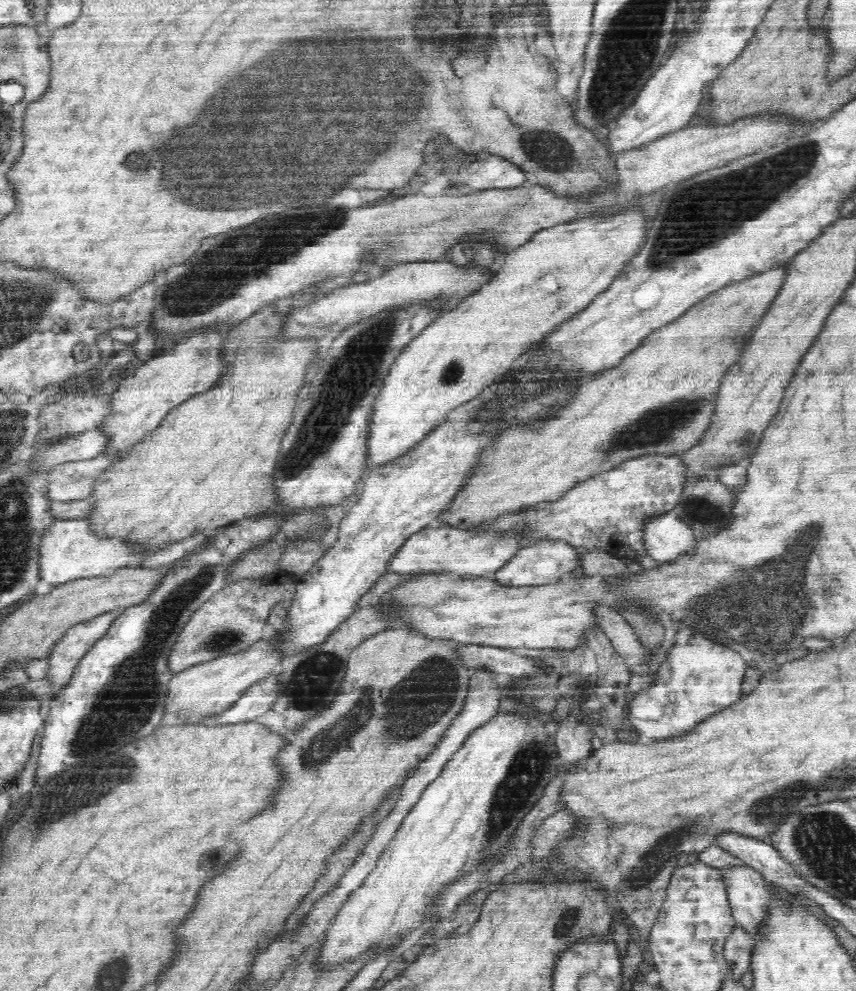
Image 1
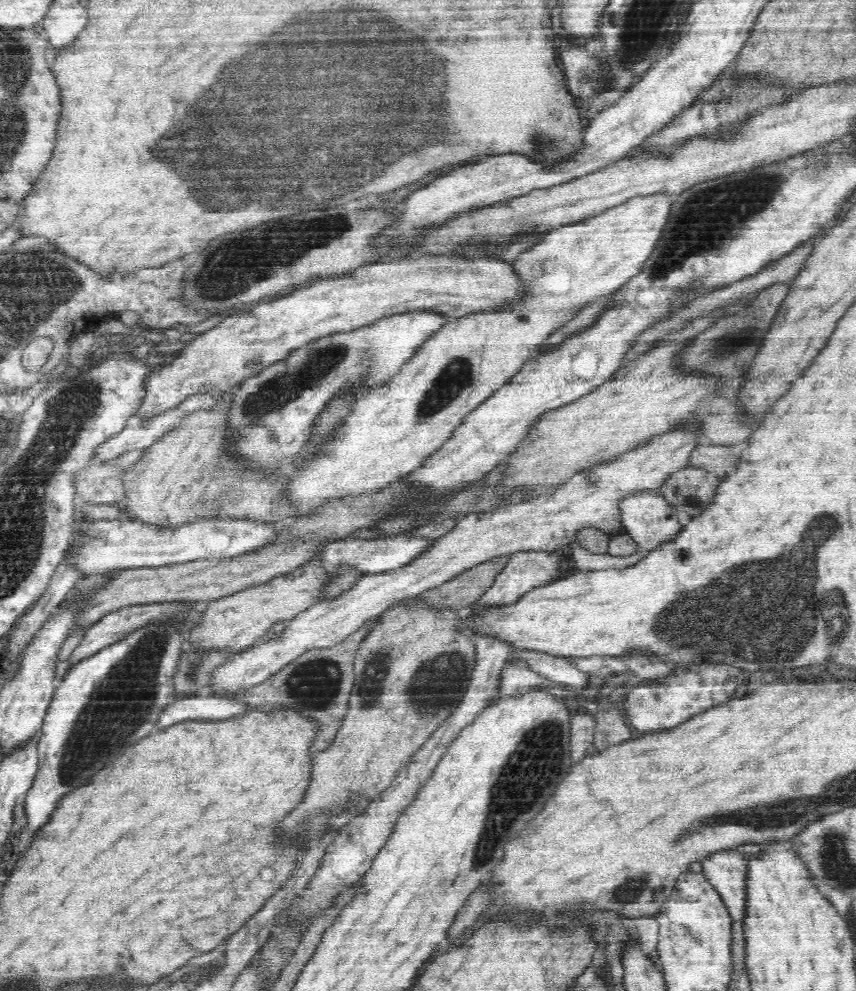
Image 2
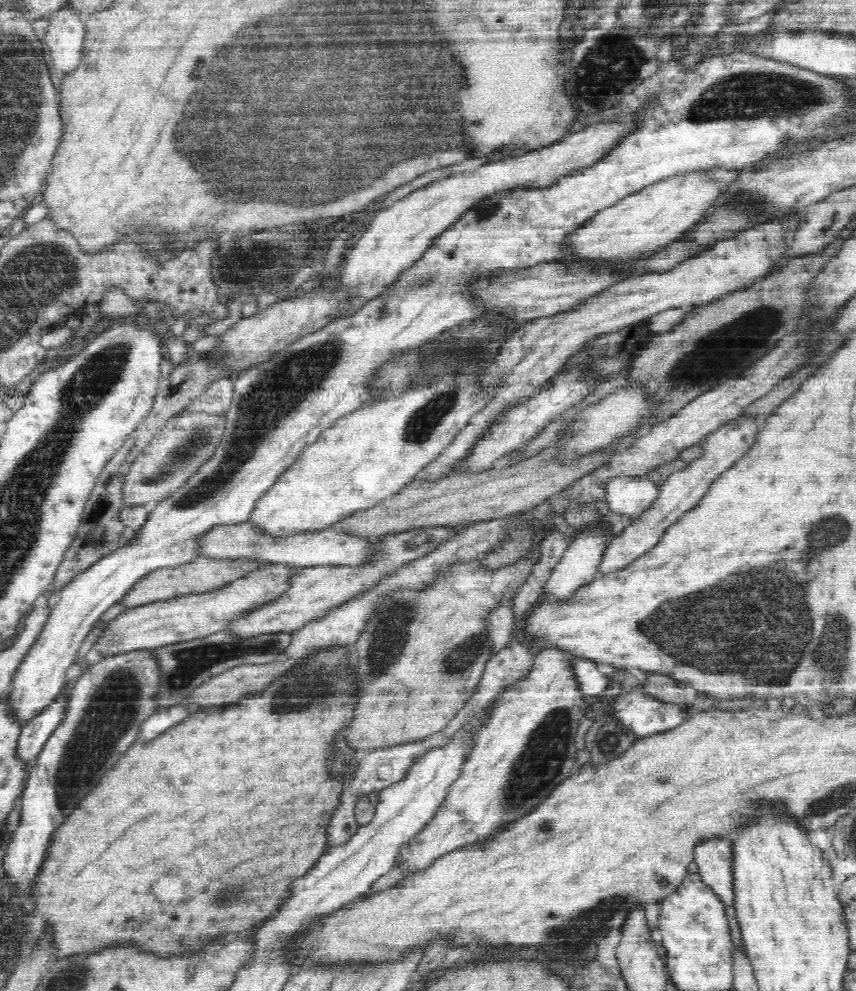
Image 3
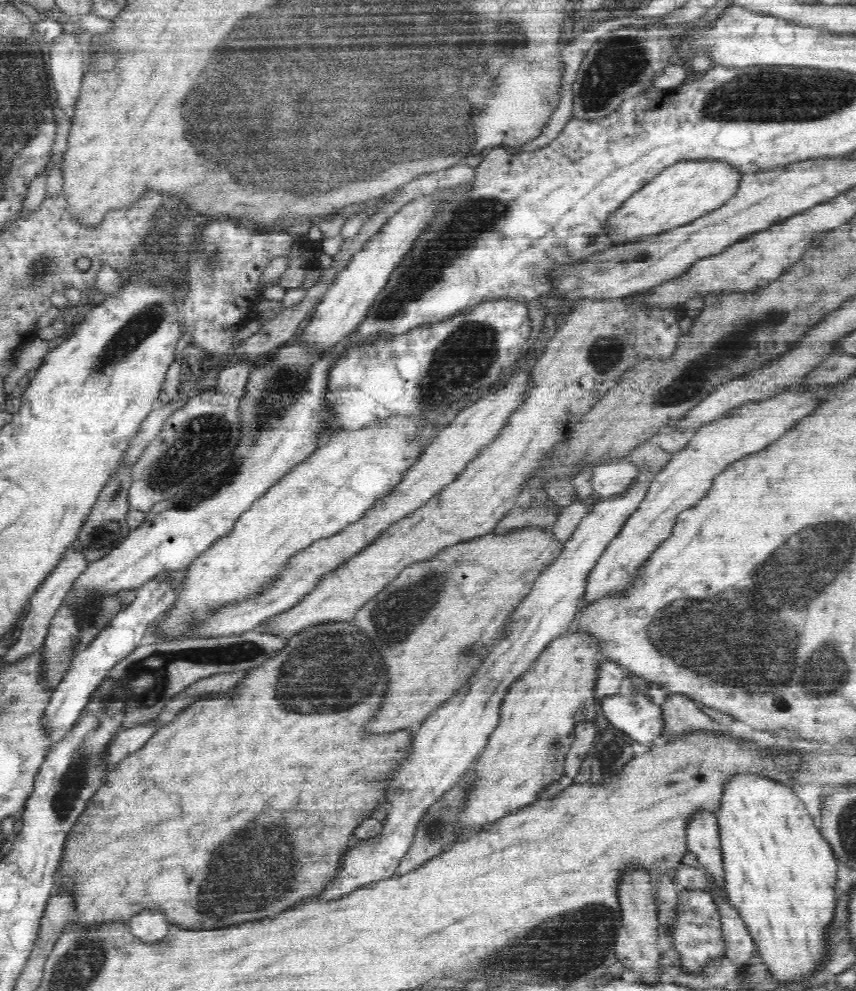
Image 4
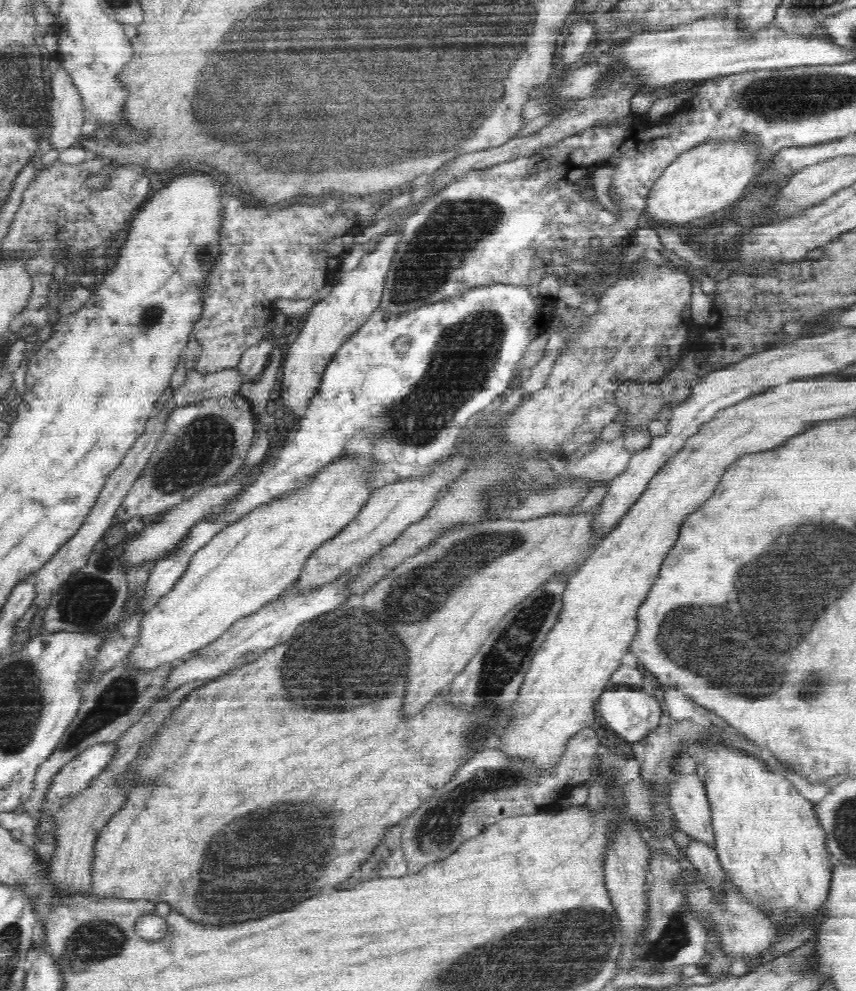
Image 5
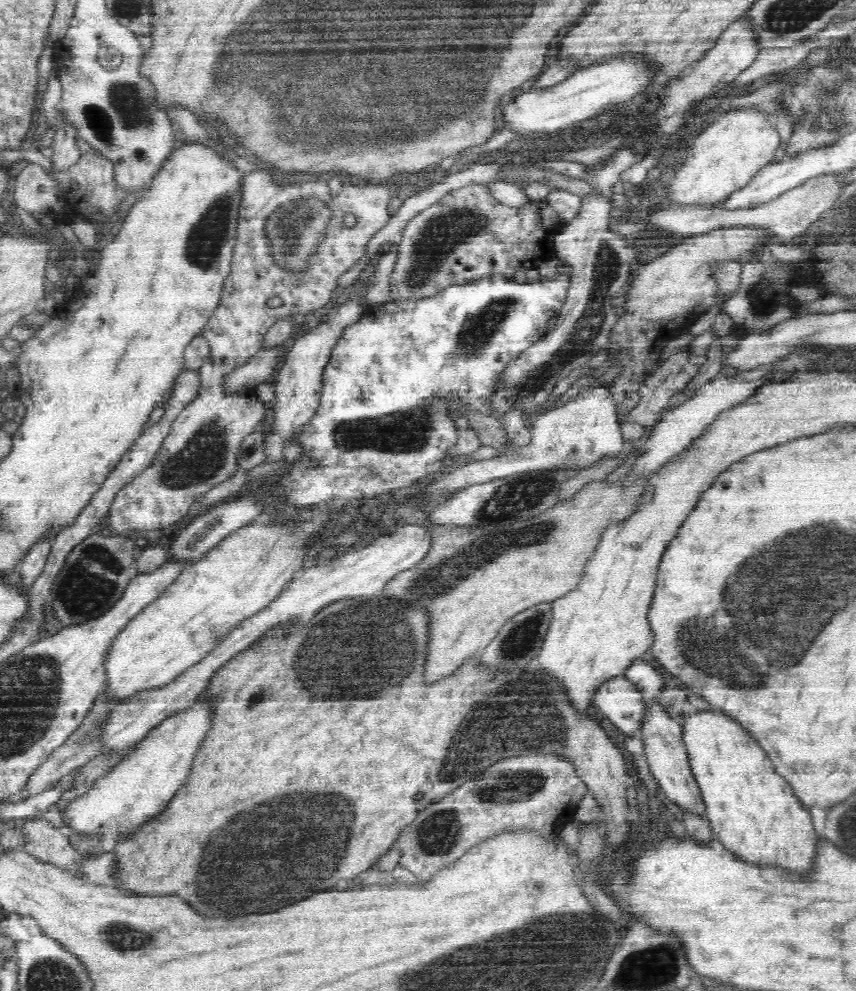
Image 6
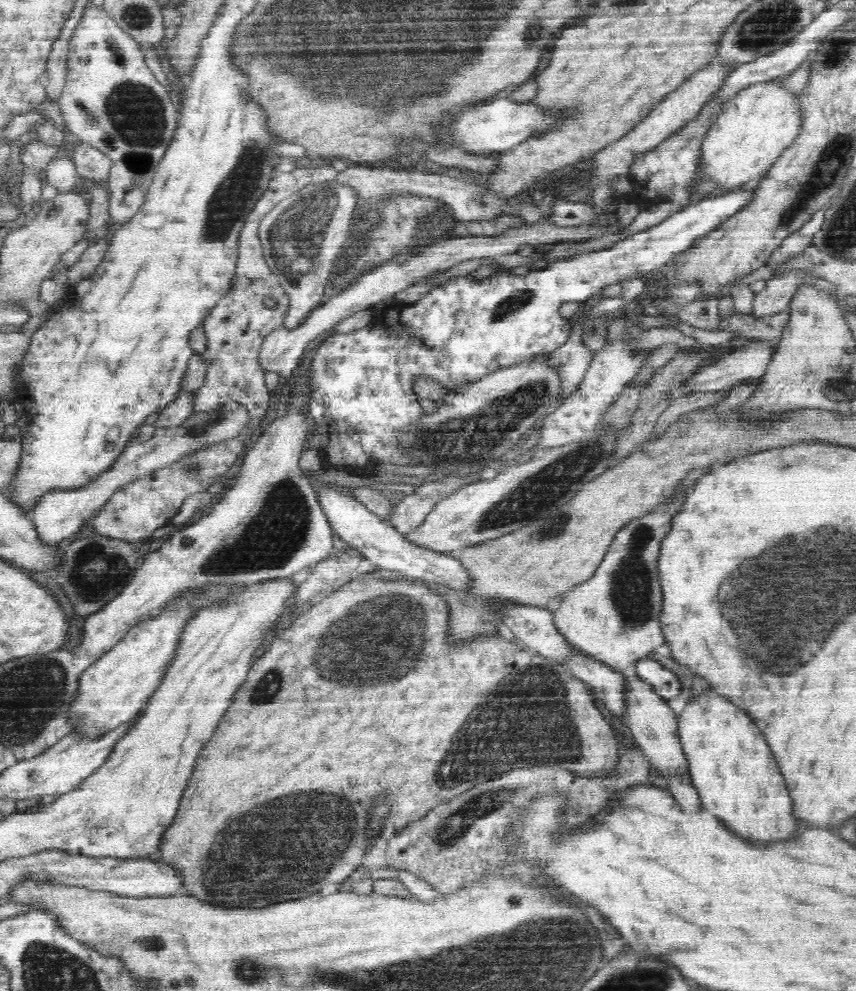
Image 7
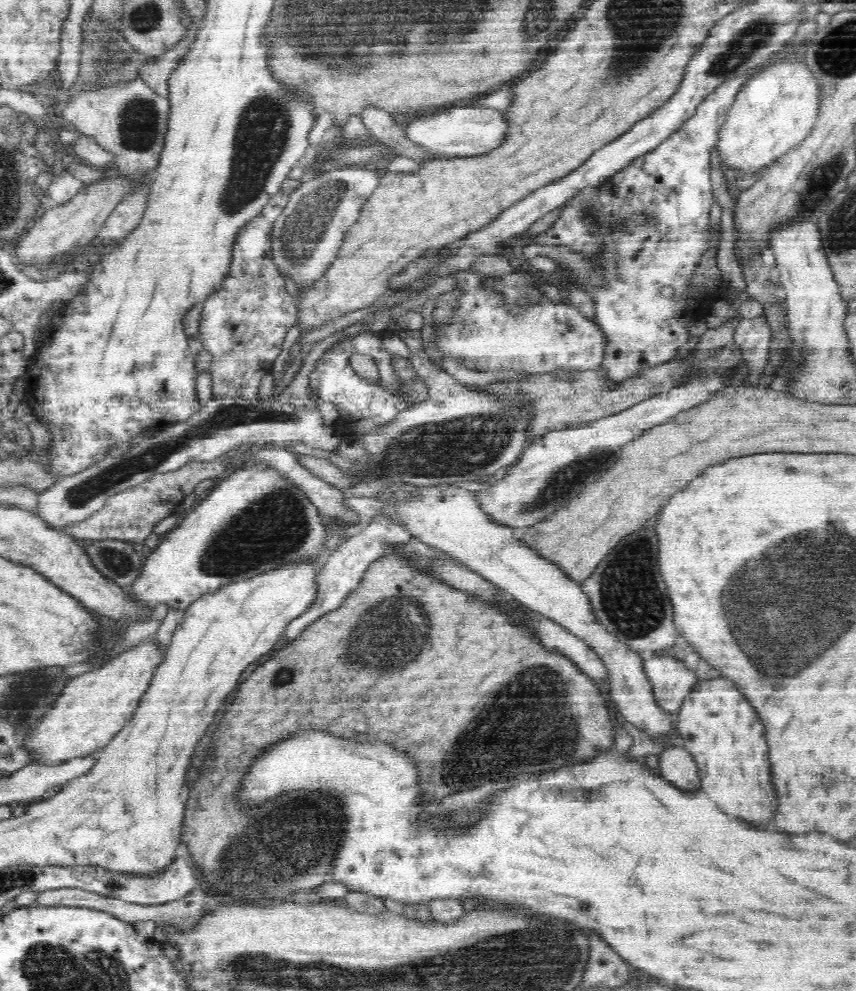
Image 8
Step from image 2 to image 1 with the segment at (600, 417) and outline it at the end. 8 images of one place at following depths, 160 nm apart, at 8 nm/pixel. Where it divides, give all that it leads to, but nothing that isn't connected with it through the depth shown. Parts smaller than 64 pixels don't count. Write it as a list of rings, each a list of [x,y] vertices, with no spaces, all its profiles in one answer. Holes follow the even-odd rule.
[[[788,260],[786,263],[782,263],[779,266],[769,268],[765,272],[760,272],[746,278],[745,280],[734,282],[729,286],[720,288],[715,292],[712,292],[709,296],[706,296],[703,300],[700,300],[697,304],[694,304],[691,308],[688,308],[684,314],[676,317],[676,320],[672,320],[669,324],[662,326],[660,329],[654,330],[644,341],[640,342],[640,346],[637,346],[634,350],[631,350],[620,358],[620,362],[616,363],[616,366],[612,368],[606,368],[606,370],[600,370],[598,373],[594,373],[587,377],[583,382],[581,389],[579,390],[580,396],[564,410],[560,411],[558,416],[555,416],[551,421],[542,423],[539,427],[528,429],[528,427],[514,427],[502,431],[500,434],[494,436],[490,442],[486,442],[480,448],[474,464],[470,466],[468,470],[468,476],[462,480],[462,484],[458,486],[456,494],[452,496],[452,500],[442,508],[442,512],[434,518],[435,525],[449,524],[450,527],[456,527],[462,530],[475,529],[476,527],[483,527],[489,525],[491,522],[498,521],[500,517],[506,515],[514,515],[520,512],[524,512],[528,509],[536,509],[545,503],[552,503],[563,497],[564,493],[574,488],[577,484],[584,482],[584,480],[597,474],[612,470],[617,466],[620,466],[623,462],[643,457],[646,455],[677,455],[694,446],[700,436],[706,428],[708,428],[708,422],[710,422],[710,416],[713,416],[714,410],[716,410],[716,398],[720,386],[721,378],[726,374],[726,371],[734,361],[738,359],[741,351],[746,346],[747,336],[754,330],[759,324],[761,318],[769,310],[772,302],[776,299],[779,291],[782,289],[784,282],[788,276],[788,270],[790,270],[790,263],[792,260]]]

